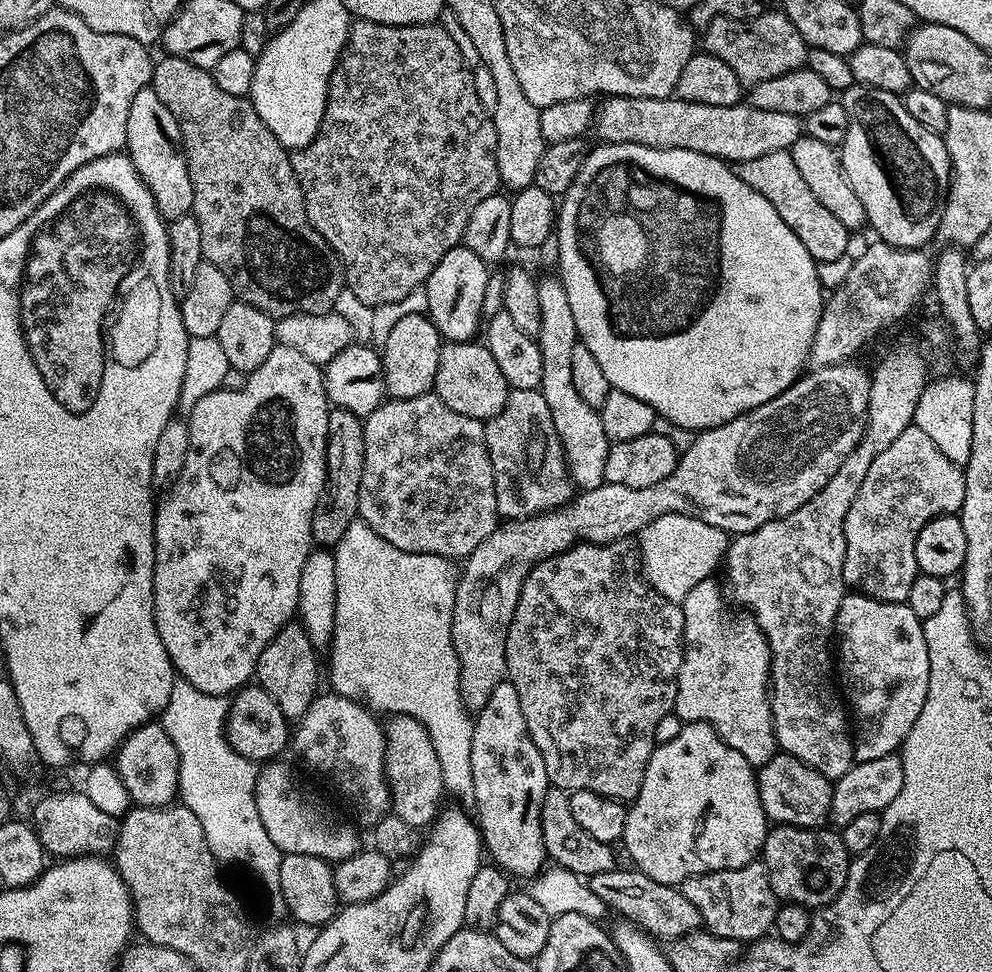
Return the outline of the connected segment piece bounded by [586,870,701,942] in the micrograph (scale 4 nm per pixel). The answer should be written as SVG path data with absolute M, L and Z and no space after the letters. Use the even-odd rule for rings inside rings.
M603 872L587 877L586 883L590 890L594 890L594 894L598 894L598 898L602 898L605 909L612 911L613 908L614 911L621 912L625 921L635 924L661 941L664 939L668 940L667 942L675 942L692 935L701 927L698 910L694 910L690 898L682 895L679 887L654 882L654 878L641 872Z

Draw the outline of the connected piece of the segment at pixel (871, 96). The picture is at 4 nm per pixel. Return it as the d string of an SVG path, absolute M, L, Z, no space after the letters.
M855 83L842 94L848 115L848 129L840 145L840 165L844 168L854 194L866 210L867 227L873 228L881 241L896 248L923 249L924 243L940 230L944 217L944 202L948 199L948 185L952 182L952 167L946 154L943 135L926 130L906 111L903 99L886 90L874 90Z

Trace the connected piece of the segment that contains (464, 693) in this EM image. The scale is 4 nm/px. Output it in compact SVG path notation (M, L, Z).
M856 362L830 365L828 368L809 371L807 374L801 375L800 379L795 384L791 384L782 394L778 394L778 398L774 398L754 410L743 412L741 416L734 418L730 422L697 431L693 435L690 446L679 453L675 470L666 478L662 478L662 482L654 482L654 486L631 488L630 486L618 486L617 484L606 482L589 492L581 491L575 497L574 502L569 502L551 512L546 512L539 516L516 518L511 522L504 522L497 526L484 539L482 546L478 546L478 550L471 552L463 561L464 569L462 567L459 569L456 581L456 597L454 598L454 614L452 615L452 641L456 647L458 662L460 663L460 697L469 713L475 714L480 712L482 706L486 706L486 702L490 702L490 694L494 694L494 686L505 683L508 670L506 666L506 634L508 633L508 627L510 626L512 615L516 609L516 603L520 597L520 587L524 584L524 577L527 576L533 564L537 563L541 558L551 558L557 552L561 551L562 546L571 546L577 543L577 541L585 544L614 544L627 541L629 538L635 537L646 526L650 526L650 522L654 522L654 518L662 518L662 514L670 512L688 512L691 510L699 520L715 528L721 528L726 533L739 534L741 532L758 530L758 526L762 526L771 520L782 518L786 514L798 510L798 506L810 502L810 498L814 498L814 494L818 490L822 490L822 486L826 486L826 482L830 482L830 478L836 473L838 466L842 466L844 459L856 449L864 433L864 425L868 422L868 399L870 398L872 382L869 373L867 371L864 373L854 363Z

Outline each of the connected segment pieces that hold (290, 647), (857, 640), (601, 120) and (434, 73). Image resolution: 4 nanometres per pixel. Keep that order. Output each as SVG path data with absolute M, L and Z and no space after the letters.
M289 622L270 642L270 646L262 650L262 658L258 658L255 683L262 690L266 690L270 698L274 698L278 710L282 710L282 714L290 722L299 722L306 710L310 710L310 702L317 698L316 687L320 684L320 676L322 680L322 668L320 672L316 656L318 649L310 642L304 627L299 622Z
M848 594L841 602L840 613L836 616L834 636L838 644L840 640L838 672L839 675L840 672L844 675L842 688L846 696L848 691L847 699L850 701L855 731L857 728L861 738L864 739L855 741L855 759L872 760L895 753L903 745L910 730L915 728L930 686L930 654L926 646L922 621L914 614L914 610L910 610L906 602L885 604L883 600L871 600L869 596Z
M614 96L605 101L597 111L594 124L599 139L607 143L692 149L725 162L739 162L771 152L789 151L802 134L801 117L756 109L744 102L734 106L706 106L672 96L666 99Z
M359 18L353 19L348 30L348 45L340 55L340 61L336 63L336 69L332 71L332 77L328 83L328 101L326 102L326 110L320 123L320 129L316 137L306 147L291 153L294 174L296 175L297 182L300 183L300 189L304 195L304 205L306 206L308 221L316 227L318 234L322 234L322 238L326 238L326 242L336 251L336 257L340 259L342 265L346 288L353 291L358 296L359 301L364 302L367 307L373 309L386 303L398 303L399 300L406 298L412 291L423 289L434 270L434 266L438 266L438 262L442 262L442 258L446 253L463 241L466 222L470 222L470 214L474 214L474 206L478 206L478 202L482 202L482 198L490 198L497 195L502 188L500 175L498 174L498 164L496 162L496 131L494 130L494 122L492 121L489 109L478 98L478 93L474 86L473 69L464 61L464 52L460 49L461 41L459 39L456 41L446 29L439 28L438 25L439 23L436 22L431 24L379 24L378 22L370 22L369 20Z

